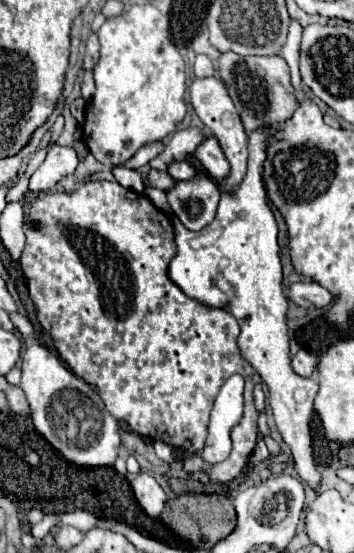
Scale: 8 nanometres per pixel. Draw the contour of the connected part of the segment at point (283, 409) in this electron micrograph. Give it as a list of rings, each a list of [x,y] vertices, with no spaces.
[[[257,130],[251,132],[249,136],[249,166],[247,166],[247,176],[241,182],[241,186],[233,192],[233,196],[223,194],[219,202],[219,210],[215,220],[205,226],[201,232],[189,232],[185,226],[175,218],[175,244],[177,244],[177,256],[169,264],[169,278],[191,298],[201,300],[203,304],[225,308],[231,312],[239,326],[239,348],[241,354],[251,362],[251,366],[259,372],[263,382],[269,388],[269,404],[273,410],[275,426],[279,434],[283,436],[283,442],[289,446],[291,456],[293,456],[293,466],[295,472],[299,474],[301,482],[307,484],[311,490],[319,492],[319,482],[321,474],[317,470],[315,458],[313,458],[313,446],[311,446],[311,414],[313,414],[313,400],[319,392],[319,384],[315,378],[305,378],[293,372],[291,368],[291,358],[289,358],[289,338],[287,338],[287,326],[285,326],[285,314],[287,314],[287,298],[283,294],[283,284],[281,284],[281,260],[279,260],[279,244],[277,244],[277,224],[275,216],[271,212],[271,206],[267,202],[265,186],[261,180],[261,168],[265,160],[265,136],[271,132],[267,130]]]

